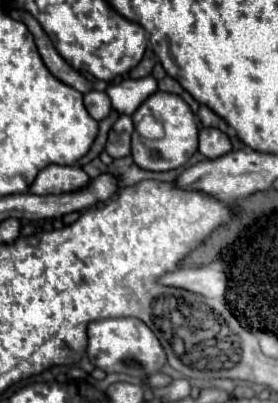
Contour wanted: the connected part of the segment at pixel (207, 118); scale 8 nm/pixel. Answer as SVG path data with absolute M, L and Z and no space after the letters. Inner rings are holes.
M200 105L200 109L198 109L198 119L202 121L204 127L216 127L216 129L222 129L224 133L228 131L228 123L226 123L220 115L216 115L212 109L208 109L206 105Z

